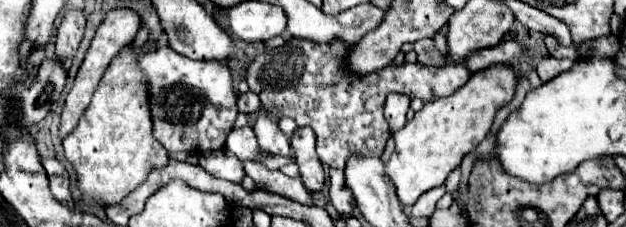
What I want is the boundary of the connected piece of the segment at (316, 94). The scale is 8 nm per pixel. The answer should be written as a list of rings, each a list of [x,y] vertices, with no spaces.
[[[291,38],[279,48],[267,50],[251,62],[247,68],[245,80],[249,90],[261,98],[261,106],[275,118],[289,116],[297,126],[311,126],[317,134],[317,156],[323,164],[331,168],[343,170],[349,156],[381,156],[387,138],[391,136],[389,124],[383,118],[385,98],[393,92],[405,94],[409,98],[421,98],[423,102],[431,102],[435,98],[443,98],[459,90],[469,80],[469,70],[465,64],[445,64],[445,66],[423,66],[419,62],[401,66],[389,64],[389,68],[381,68],[381,72],[371,72],[369,76],[341,76],[341,56],[345,56],[345,48],[349,48],[343,40],[335,40],[333,44],[313,44],[313,40]]]

